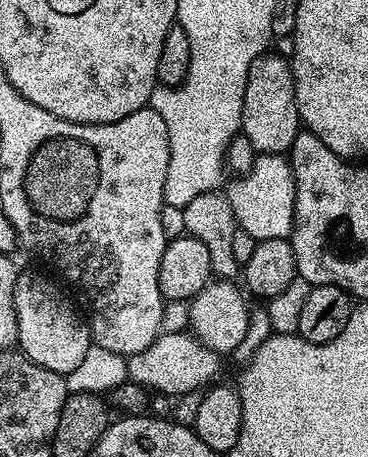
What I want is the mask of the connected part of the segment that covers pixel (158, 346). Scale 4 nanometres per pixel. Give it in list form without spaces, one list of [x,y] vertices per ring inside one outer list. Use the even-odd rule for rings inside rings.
[[[187,330],[167,331],[157,335],[149,347],[142,349],[142,353],[127,356],[129,380],[153,392],[161,391],[164,395],[175,397],[188,397],[199,387],[207,388],[216,379],[218,355]]]

